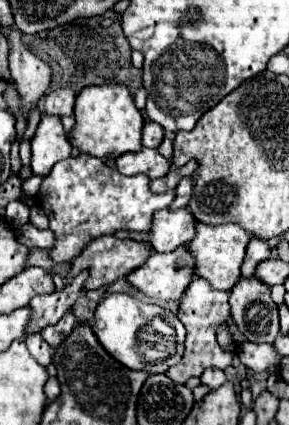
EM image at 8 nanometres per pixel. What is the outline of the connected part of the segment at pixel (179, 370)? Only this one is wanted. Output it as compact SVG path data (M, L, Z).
M194 276L194 280L184 290L184 296L180 298L180 308L178 308L176 316L186 326L188 334L186 334L186 352L184 352L182 360L166 372L166 376L170 380L174 380L176 384L186 384L188 378L202 376L202 372L206 368L212 368L212 366L228 368L232 364L232 354L224 352L216 342L216 328L230 318L228 292L214 290L214 288L210 288L210 284L206 284L206 280L200 280L198 276Z

